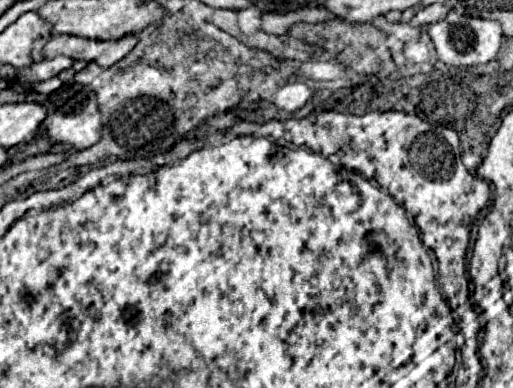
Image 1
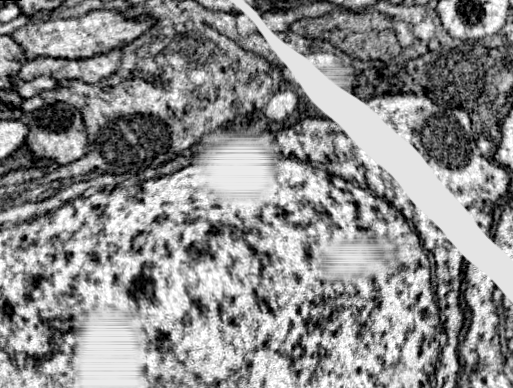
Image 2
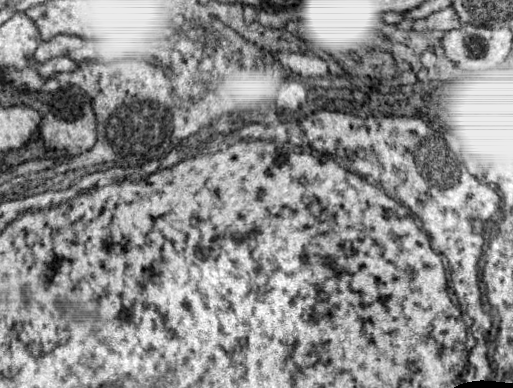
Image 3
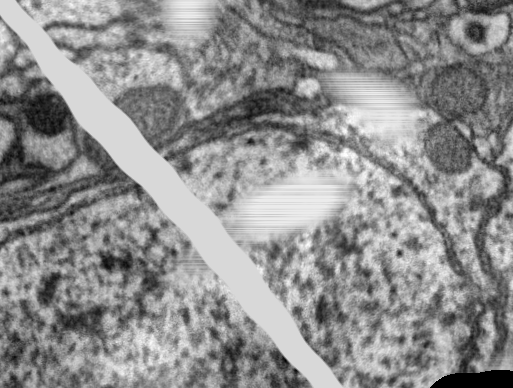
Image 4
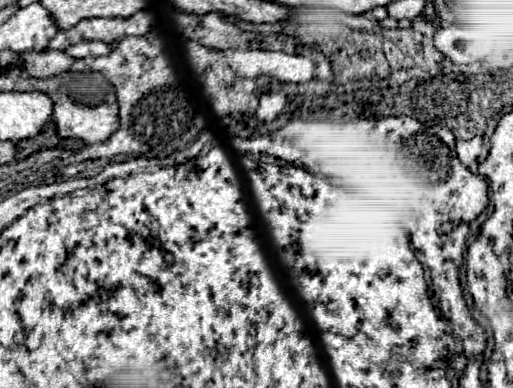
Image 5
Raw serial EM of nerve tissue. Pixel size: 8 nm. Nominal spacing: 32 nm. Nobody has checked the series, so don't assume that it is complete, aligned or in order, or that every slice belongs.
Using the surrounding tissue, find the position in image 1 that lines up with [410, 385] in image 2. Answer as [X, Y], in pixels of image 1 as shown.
[424, 384]

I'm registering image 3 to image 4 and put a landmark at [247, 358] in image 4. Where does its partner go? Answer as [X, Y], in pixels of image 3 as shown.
[256, 348]

